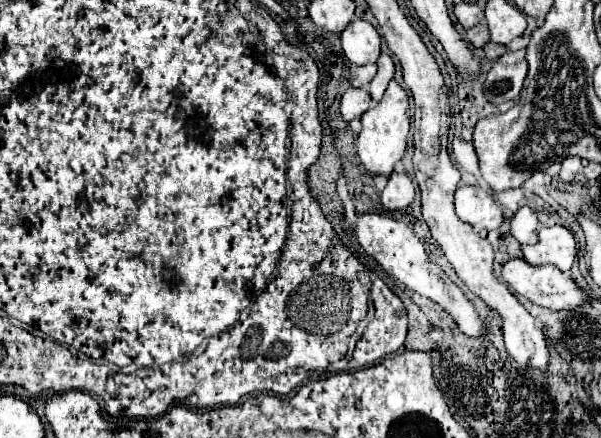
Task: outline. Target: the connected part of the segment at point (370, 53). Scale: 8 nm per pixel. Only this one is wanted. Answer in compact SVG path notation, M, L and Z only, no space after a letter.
M367 20L349 22L349 26L341 32L341 44L345 58L353 66L365 66L367 62L375 64L381 54L381 36Z

